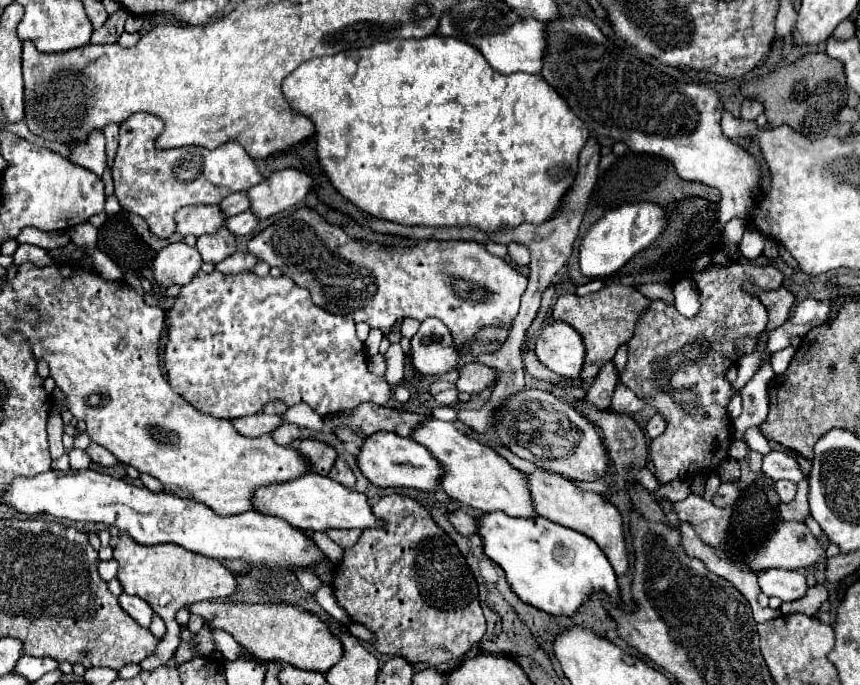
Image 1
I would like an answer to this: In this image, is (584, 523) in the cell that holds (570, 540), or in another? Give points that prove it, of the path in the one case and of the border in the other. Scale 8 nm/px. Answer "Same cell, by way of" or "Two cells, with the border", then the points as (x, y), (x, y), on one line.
Two cells, with the border (536, 516), (546, 517), (548, 520), (554, 521), (559, 525), (570, 527), (595, 541), (599, 549), (605, 553), (605, 557), (607, 557), (615, 572)

